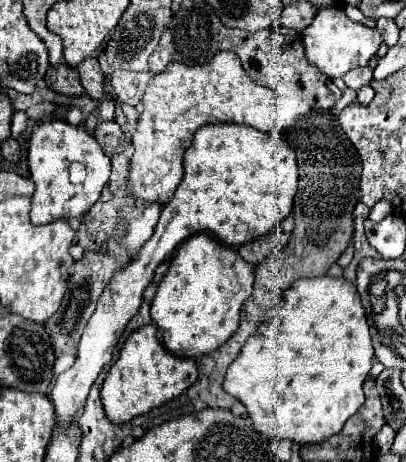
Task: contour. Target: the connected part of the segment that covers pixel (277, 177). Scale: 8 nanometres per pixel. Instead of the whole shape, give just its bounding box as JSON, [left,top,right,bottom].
[50,123,298,427]

